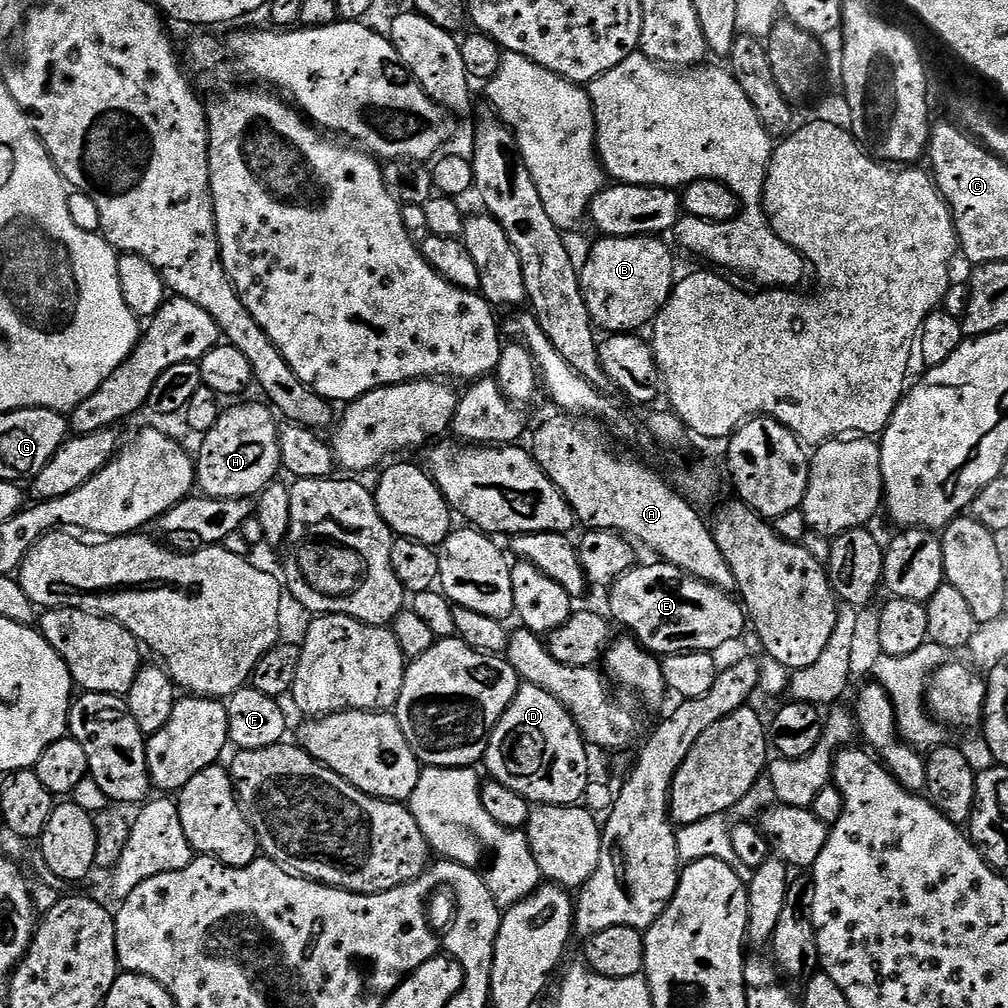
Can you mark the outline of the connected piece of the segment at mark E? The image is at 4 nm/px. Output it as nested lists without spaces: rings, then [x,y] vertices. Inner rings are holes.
[[[655,562],[648,564],[645,568],[633,566],[624,575],[616,579],[611,585],[608,596],[608,608],[612,611],[611,619],[629,628],[631,635],[647,651],[657,657],[673,656],[679,652],[711,652],[715,653],[716,648],[736,640],[746,628],[746,612],[741,601],[730,595],[727,591],[713,587],[701,580],[695,580],[692,576],[685,576],[683,570],[675,568],[673,564]]]

